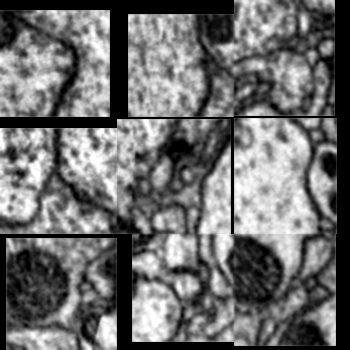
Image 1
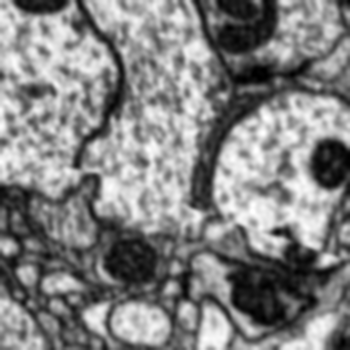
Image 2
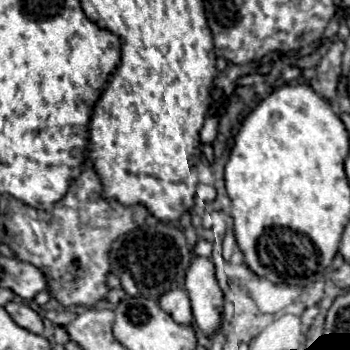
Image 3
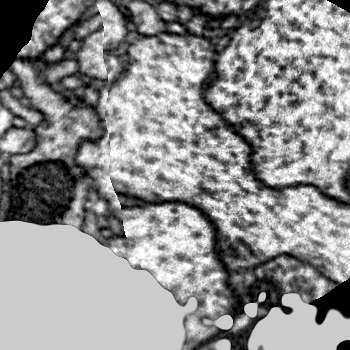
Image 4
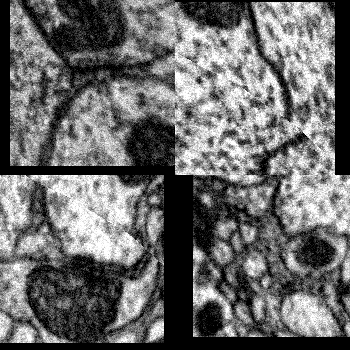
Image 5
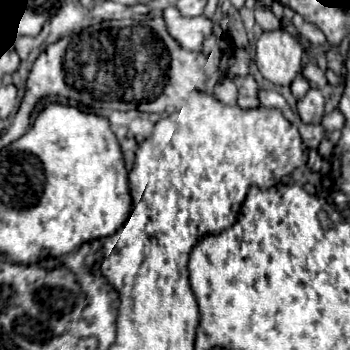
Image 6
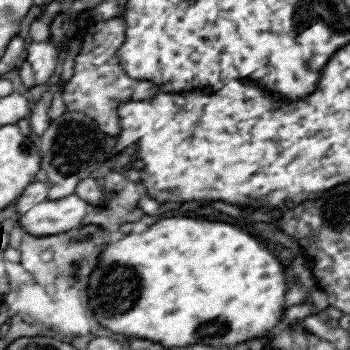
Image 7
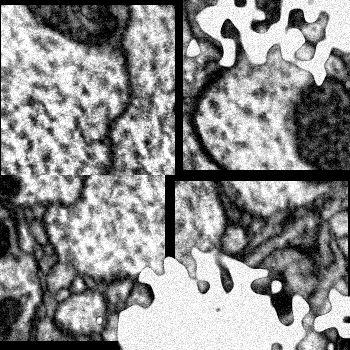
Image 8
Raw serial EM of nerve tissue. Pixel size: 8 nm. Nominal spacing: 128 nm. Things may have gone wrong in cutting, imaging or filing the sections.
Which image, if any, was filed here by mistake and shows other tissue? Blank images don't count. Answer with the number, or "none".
none

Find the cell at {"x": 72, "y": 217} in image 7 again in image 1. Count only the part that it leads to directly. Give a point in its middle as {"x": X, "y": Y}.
{"x": 181, "y": 245}

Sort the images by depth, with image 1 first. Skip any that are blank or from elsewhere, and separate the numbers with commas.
1, 3, 7, 2, 5, 6, 4, 8

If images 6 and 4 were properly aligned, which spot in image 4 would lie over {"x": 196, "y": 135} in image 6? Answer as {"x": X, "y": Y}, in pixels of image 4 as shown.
{"x": 143, "y": 134}

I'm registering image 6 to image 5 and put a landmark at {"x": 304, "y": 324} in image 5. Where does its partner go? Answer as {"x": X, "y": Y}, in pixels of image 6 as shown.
{"x": 278, "y": 40}

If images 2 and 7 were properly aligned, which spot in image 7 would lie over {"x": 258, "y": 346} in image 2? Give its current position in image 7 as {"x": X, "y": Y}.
{"x": 37, "y": 268}

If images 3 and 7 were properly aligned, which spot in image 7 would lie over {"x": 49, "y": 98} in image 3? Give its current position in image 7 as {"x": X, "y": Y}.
{"x": 224, "y": 45}

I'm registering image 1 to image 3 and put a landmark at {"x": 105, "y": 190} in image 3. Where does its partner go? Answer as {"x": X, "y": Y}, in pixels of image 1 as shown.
{"x": 66, "y": 213}

